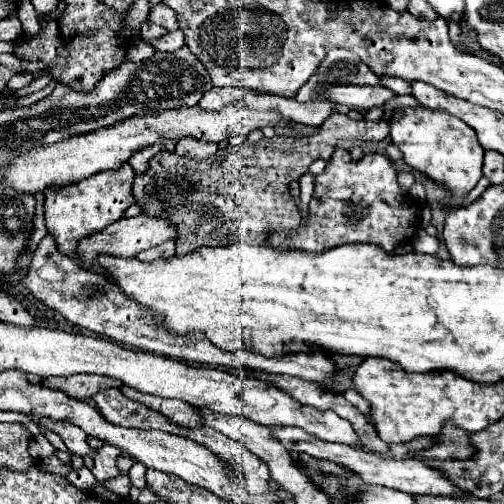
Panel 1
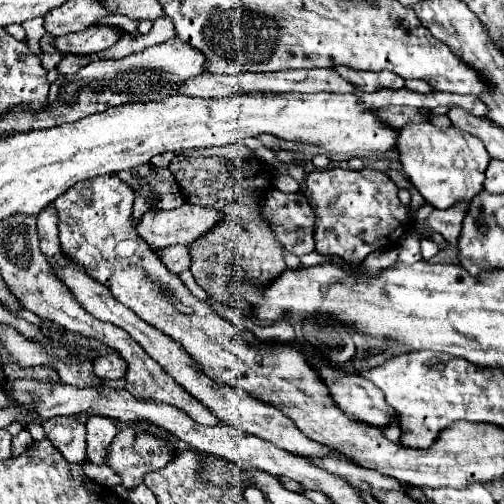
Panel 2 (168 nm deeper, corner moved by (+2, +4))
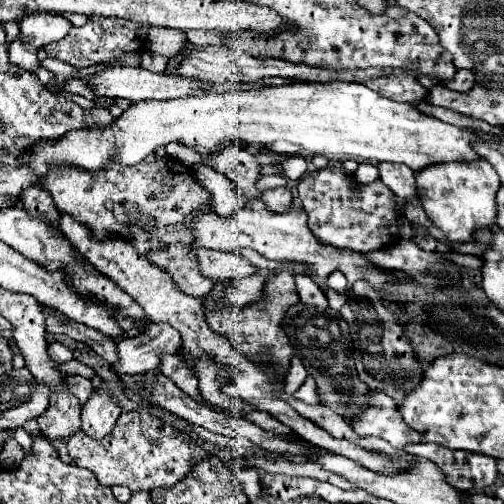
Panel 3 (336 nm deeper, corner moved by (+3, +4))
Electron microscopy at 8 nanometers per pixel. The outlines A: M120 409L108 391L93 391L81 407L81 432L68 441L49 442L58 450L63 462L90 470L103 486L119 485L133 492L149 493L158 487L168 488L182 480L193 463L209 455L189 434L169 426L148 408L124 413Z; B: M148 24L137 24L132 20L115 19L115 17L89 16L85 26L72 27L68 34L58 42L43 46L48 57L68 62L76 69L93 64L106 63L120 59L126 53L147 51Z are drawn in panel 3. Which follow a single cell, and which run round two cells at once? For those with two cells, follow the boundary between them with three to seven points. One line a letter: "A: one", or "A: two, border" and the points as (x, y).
A: two, border (120, 412), (111, 430), (100, 439), (90, 438), (81, 431)
B: one

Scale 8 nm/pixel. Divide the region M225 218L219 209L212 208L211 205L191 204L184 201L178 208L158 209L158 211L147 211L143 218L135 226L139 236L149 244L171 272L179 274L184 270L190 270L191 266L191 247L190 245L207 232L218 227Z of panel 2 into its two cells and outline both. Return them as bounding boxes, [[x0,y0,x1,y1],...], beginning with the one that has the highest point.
[[135,201,225,250],[155,245,191,274]]

